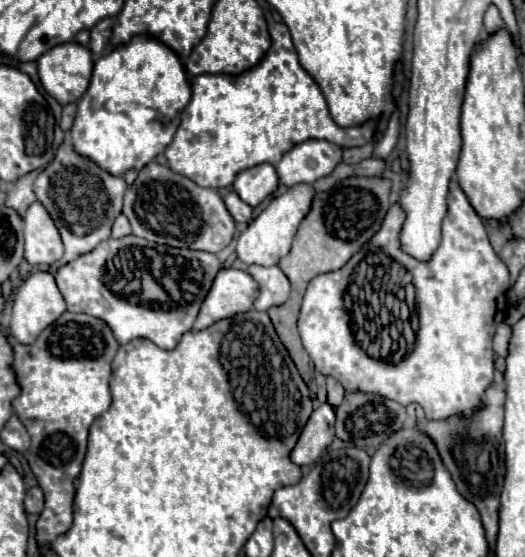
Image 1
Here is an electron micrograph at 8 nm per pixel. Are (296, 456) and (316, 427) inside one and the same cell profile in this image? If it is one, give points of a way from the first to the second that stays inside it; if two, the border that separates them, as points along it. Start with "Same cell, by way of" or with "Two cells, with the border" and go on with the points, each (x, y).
Same cell, by way of (306, 439)

